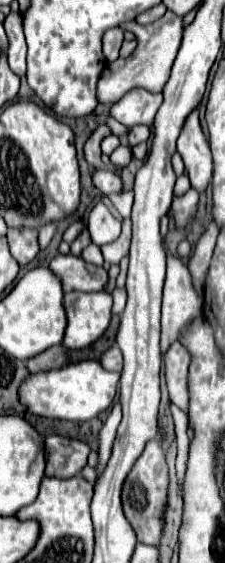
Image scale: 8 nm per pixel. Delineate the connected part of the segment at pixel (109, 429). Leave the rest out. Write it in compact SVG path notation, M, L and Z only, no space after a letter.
M116 401L114 407L112 407L112 413L108 415L108 419L106 419L106 423L104 423L104 427L102 427L100 435L98 435L98 463L94 467L96 479L102 475L102 471L106 469L106 463L108 463L110 455L112 455L112 443L116 439L116 429L120 425L120 417L122 417L122 413L120 413L120 405Z

